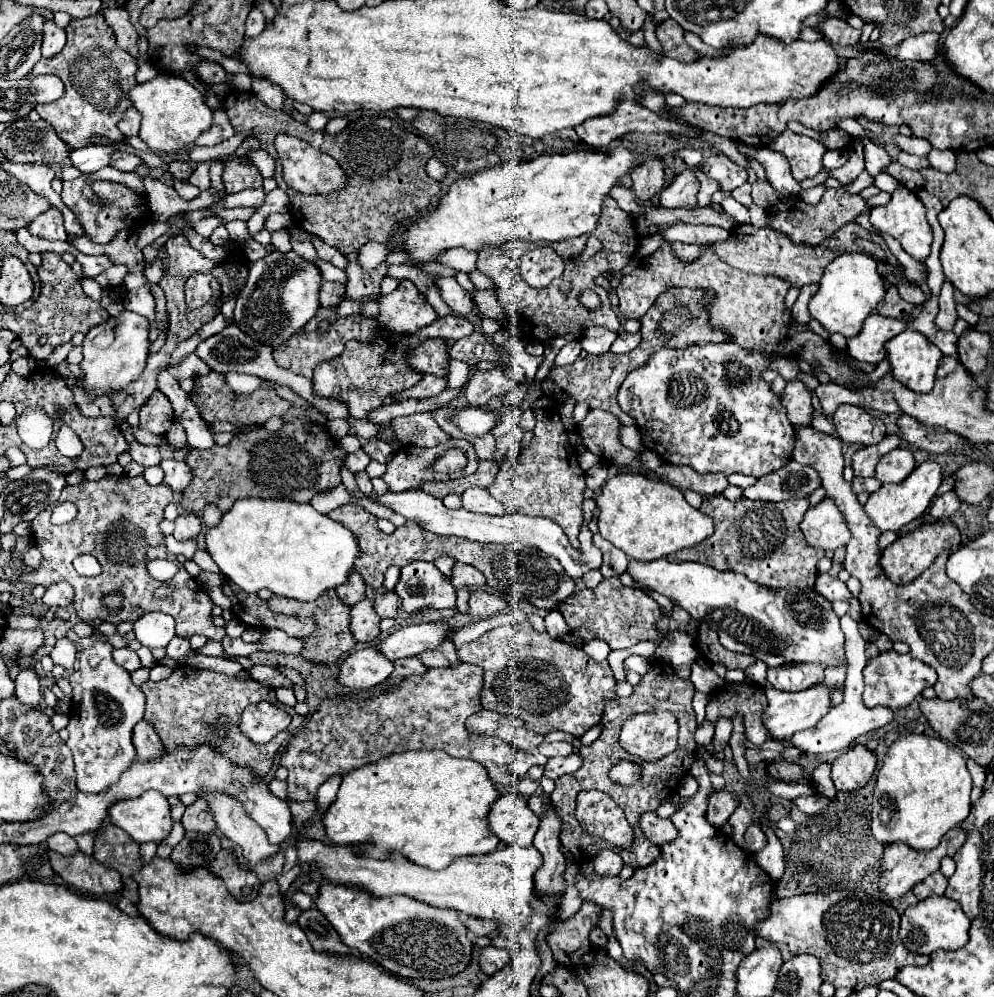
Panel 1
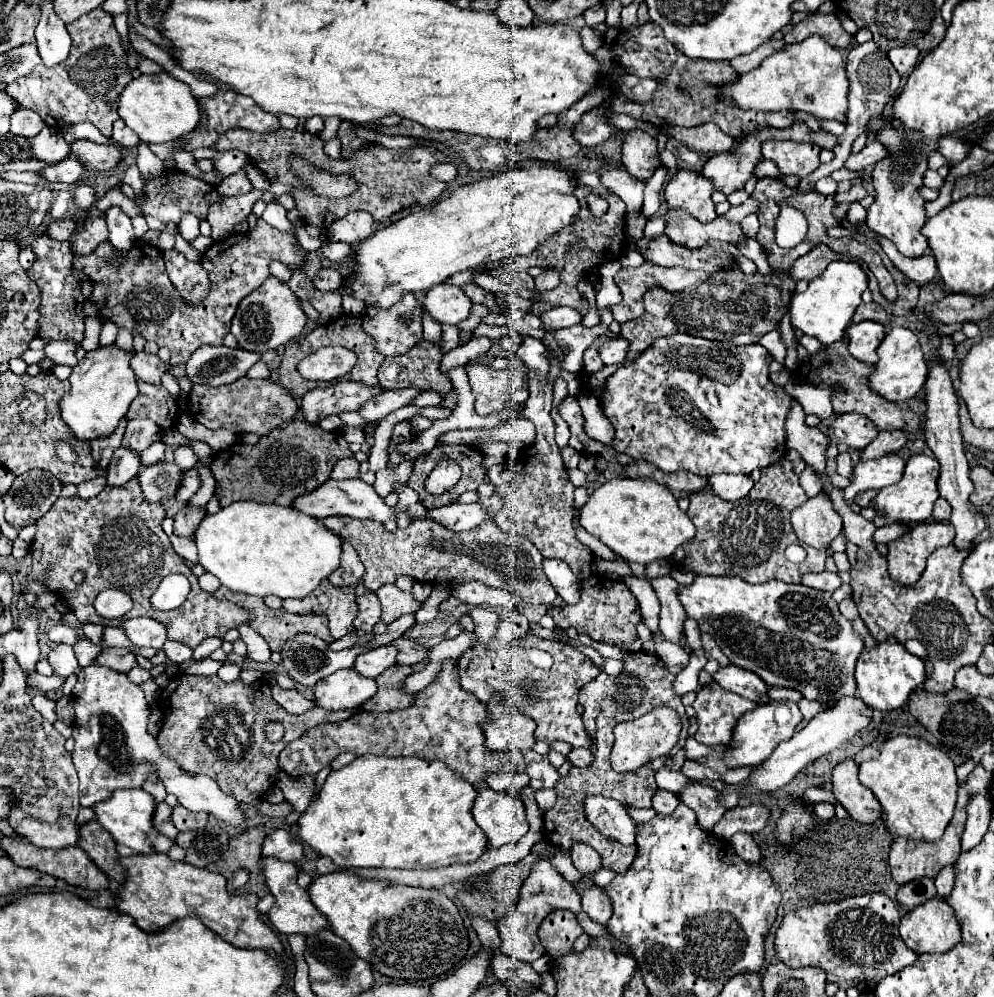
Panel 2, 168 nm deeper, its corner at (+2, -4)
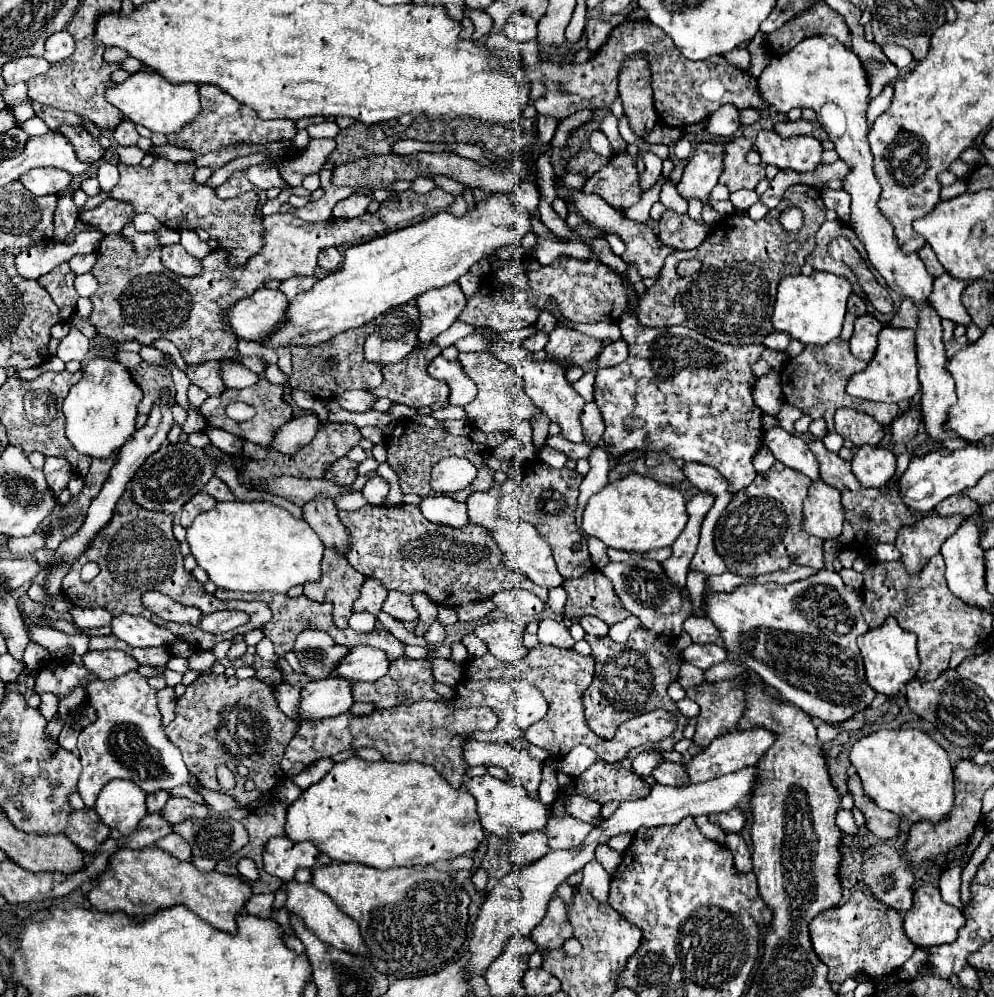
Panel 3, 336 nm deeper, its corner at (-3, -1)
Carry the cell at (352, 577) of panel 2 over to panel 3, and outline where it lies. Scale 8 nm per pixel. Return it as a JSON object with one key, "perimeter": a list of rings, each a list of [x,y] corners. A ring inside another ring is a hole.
{"perimeter":[[[316,496],[312,502],[308,502],[304,508],[306,522],[314,528],[314,532],[320,536],[324,546],[336,546],[342,554],[348,552],[348,532],[338,520],[338,510],[332,498],[328,496]]]}

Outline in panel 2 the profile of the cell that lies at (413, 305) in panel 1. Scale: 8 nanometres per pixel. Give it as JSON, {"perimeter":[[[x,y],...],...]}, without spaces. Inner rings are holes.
{"perimeter":[[[403,293],[399,305],[391,309],[371,309],[363,315],[363,329],[375,337],[383,355],[403,355],[423,339],[423,307],[413,293]]]}

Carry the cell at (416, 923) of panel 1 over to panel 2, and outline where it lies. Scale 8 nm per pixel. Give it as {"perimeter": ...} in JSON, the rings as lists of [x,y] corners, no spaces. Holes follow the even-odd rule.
{"perimeter":[[[337,871],[317,877],[309,885],[307,893],[311,897],[311,903],[327,917],[331,931],[339,933],[339,937],[343,937],[361,959],[371,963],[373,969],[395,981],[425,981],[447,975],[453,973],[465,959],[469,939],[459,909],[447,895],[435,889],[409,887],[385,881],[365,881],[355,877],[353,873]]]}

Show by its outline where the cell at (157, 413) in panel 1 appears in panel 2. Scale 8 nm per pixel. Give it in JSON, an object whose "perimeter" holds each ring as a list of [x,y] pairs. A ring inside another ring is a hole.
{"perimeter":[[[139,383],[139,399],[131,403],[127,417],[129,419],[149,419],[163,431],[173,429],[177,425],[179,411],[177,411],[175,399],[165,393],[169,391],[161,385]]]}

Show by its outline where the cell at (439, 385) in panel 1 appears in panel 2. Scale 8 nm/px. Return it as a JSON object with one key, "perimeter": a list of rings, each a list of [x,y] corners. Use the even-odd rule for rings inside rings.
{"perimeter":[[[397,389],[397,391],[385,391],[379,397],[373,397],[371,401],[367,401],[359,415],[363,415],[367,421],[381,421],[383,417],[387,417],[391,411],[411,405],[415,401],[415,397],[421,395],[419,389]]]}

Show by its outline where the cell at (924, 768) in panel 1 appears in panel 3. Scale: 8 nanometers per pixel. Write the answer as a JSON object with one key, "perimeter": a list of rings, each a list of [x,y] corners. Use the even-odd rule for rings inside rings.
{"perimeter":[[[878,730],[862,740],[858,740],[848,754],[850,764],[856,768],[858,776],[862,778],[864,792],[882,808],[888,812],[898,814],[902,820],[908,822],[920,822],[920,820],[932,820],[940,822],[948,816],[948,812],[954,806],[954,774],[948,760],[946,750],[936,744],[928,734],[920,730]]]}

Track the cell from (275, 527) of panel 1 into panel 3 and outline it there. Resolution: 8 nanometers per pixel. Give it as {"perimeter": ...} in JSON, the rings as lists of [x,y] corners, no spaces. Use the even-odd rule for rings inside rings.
{"perimeter":[[[218,502],[212,510],[198,514],[194,522],[186,528],[186,542],[196,564],[206,570],[208,578],[224,590],[238,592],[288,592],[292,586],[314,582],[320,578],[320,560],[324,544],[318,534],[308,526],[306,520],[294,518],[286,508],[272,502]]]}

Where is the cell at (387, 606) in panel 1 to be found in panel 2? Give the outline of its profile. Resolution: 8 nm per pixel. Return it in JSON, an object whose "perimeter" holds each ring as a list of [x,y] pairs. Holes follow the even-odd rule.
{"perimeter":[[[383,585],[381,589],[377,589],[377,597],[383,605],[381,613],[383,623],[391,623],[403,613],[415,613],[421,607],[421,603],[417,603],[411,593],[399,591],[395,585]]]}

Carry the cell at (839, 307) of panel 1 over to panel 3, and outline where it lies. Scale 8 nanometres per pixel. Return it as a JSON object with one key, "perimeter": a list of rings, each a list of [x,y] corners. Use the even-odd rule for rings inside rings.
{"perimeter":[[[812,272],[810,276],[784,276],[784,280],[780,280],[778,284],[772,326],[776,332],[788,332],[792,340],[802,342],[804,346],[824,346],[840,336],[850,294],[850,282],[830,272]]]}

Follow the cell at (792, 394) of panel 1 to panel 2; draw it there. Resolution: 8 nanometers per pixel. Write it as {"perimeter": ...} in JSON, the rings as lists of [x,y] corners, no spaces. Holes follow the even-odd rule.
{"perimeter":[[[791,401],[791,411],[787,415],[787,447],[799,451],[803,461],[815,471],[825,471],[825,449],[829,445],[827,435],[819,427],[809,427],[805,423],[805,411],[799,401]]]}

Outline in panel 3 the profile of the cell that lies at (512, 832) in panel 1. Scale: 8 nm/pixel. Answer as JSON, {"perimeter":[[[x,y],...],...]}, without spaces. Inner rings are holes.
{"perimeter":[[[488,774],[470,778],[462,788],[474,796],[482,826],[492,834],[498,834],[500,838],[508,838],[508,834],[512,834],[512,832],[542,830],[544,822],[548,820],[548,814],[551,813],[549,805],[542,804],[542,802],[536,804],[522,788],[518,788],[514,784],[506,784],[502,780],[496,780]]]}

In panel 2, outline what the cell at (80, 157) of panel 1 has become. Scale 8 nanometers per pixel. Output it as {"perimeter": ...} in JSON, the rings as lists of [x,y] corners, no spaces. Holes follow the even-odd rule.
{"perimeter":[[[69,157],[69,159],[59,161],[53,167],[47,167],[39,173],[43,173],[49,181],[61,181],[67,185],[75,185],[87,171],[89,169],[87,169],[87,165],[83,165],[83,161],[77,161],[77,157]]]}

